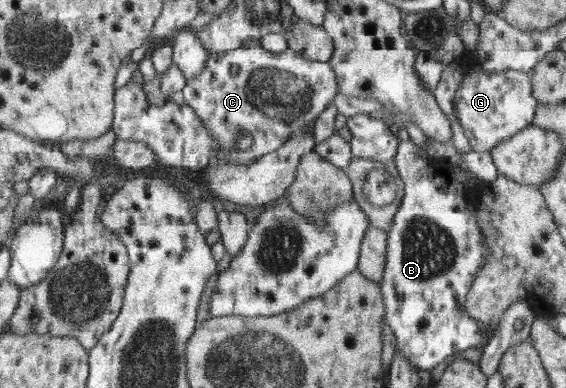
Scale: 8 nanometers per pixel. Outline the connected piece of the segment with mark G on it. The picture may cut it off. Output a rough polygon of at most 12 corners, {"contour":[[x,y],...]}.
{"contour":[[471,71],[455,114],[476,152],[534,124],[528,73]]}

